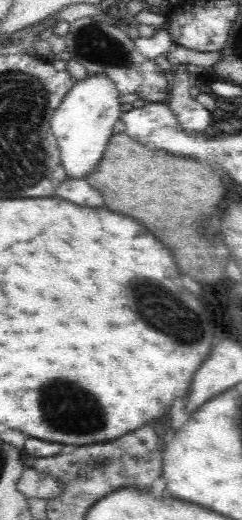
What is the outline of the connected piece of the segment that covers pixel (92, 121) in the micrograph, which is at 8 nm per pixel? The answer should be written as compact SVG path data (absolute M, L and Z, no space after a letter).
M107 73L85 74L69 88L50 121L57 138L61 163L70 178L83 178L100 160L103 150L113 135L113 125L121 113L121 95Z

